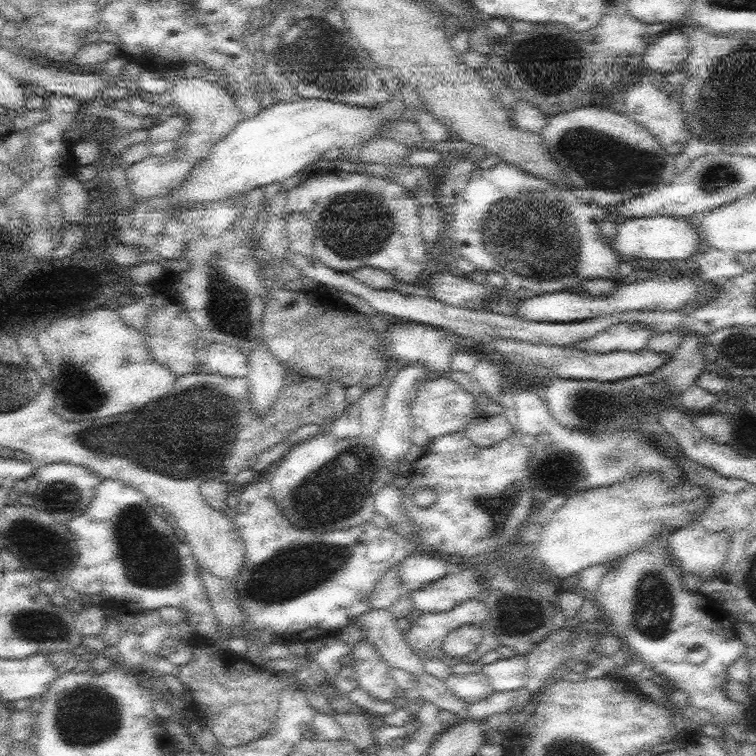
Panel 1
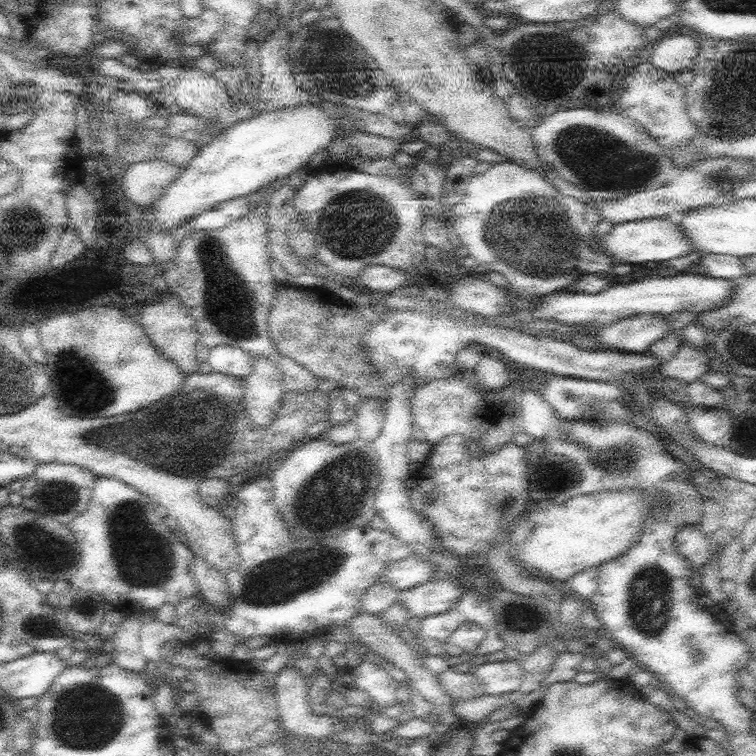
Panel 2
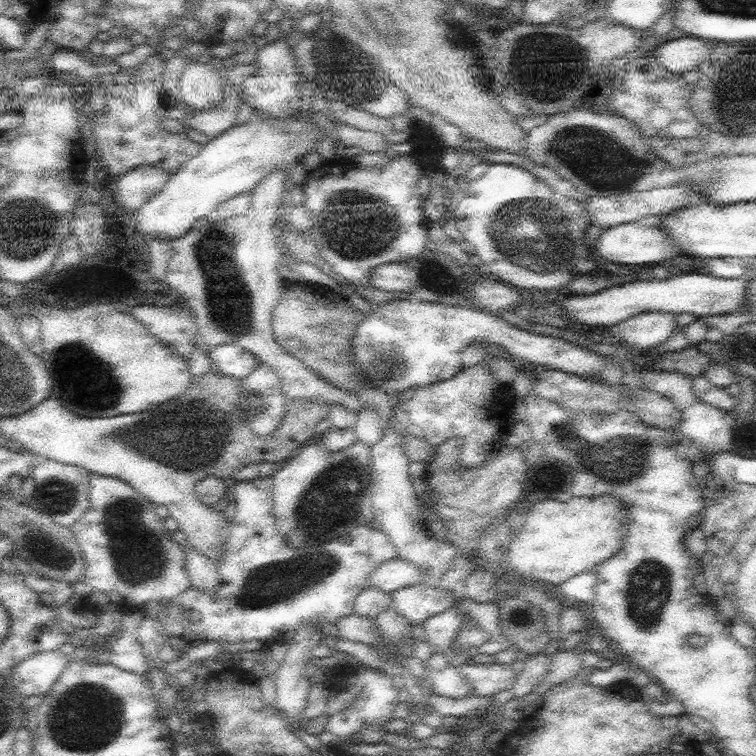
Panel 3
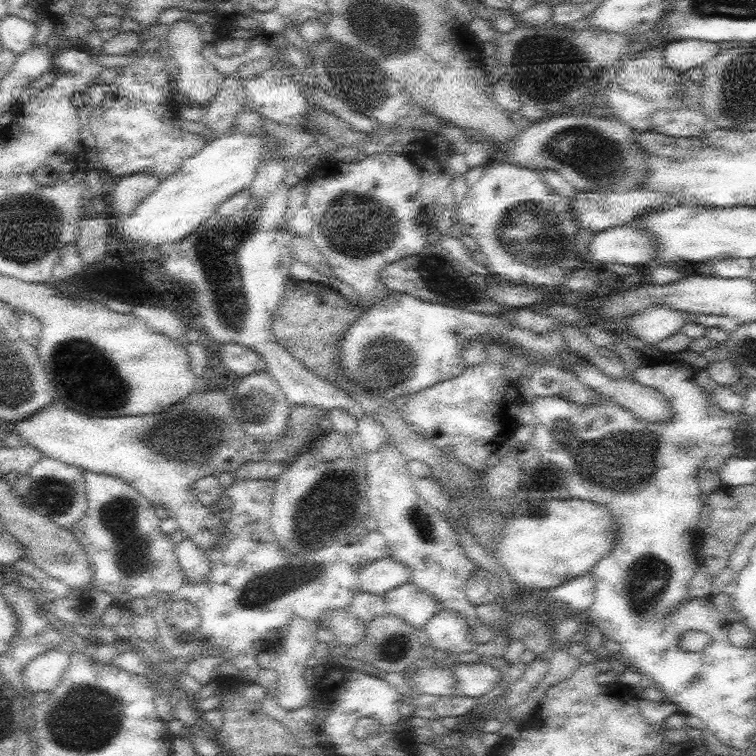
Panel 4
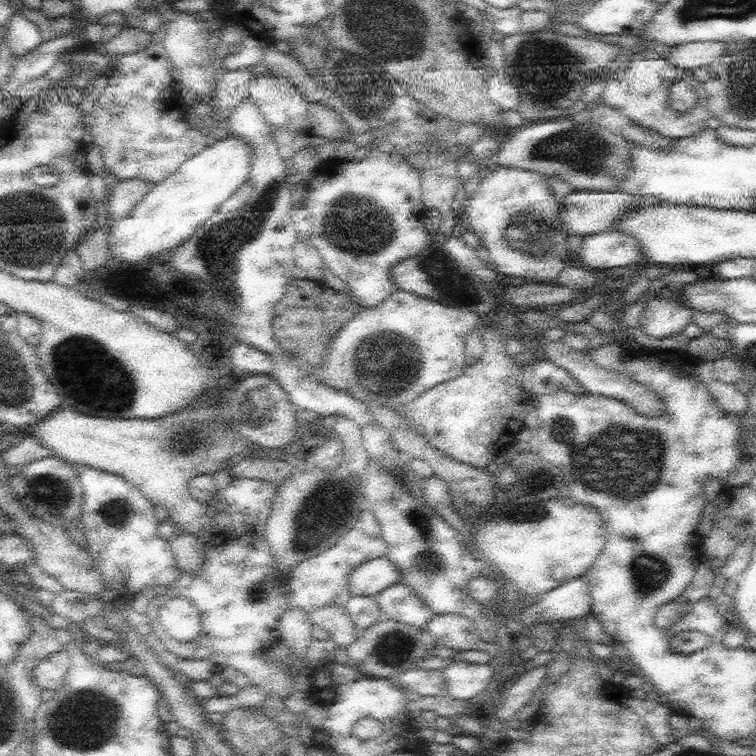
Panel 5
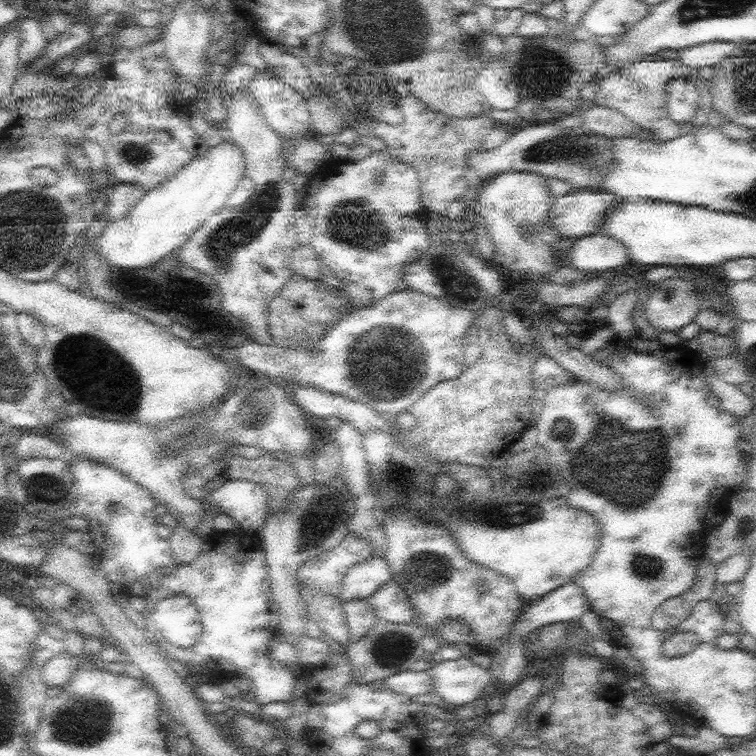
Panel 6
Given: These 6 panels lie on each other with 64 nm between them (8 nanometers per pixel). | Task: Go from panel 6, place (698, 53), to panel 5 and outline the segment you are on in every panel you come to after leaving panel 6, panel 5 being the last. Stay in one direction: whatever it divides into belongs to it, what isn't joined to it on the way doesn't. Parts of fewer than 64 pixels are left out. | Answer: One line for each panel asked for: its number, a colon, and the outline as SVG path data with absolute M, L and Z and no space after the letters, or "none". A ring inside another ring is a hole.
5: M693 42L693 44L683 44L671 50L669 60L679 68L679 70L687 70L693 72L699 66L709 66L711 62L719 60L725 52L725 46L729 44L705 44L705 42Z

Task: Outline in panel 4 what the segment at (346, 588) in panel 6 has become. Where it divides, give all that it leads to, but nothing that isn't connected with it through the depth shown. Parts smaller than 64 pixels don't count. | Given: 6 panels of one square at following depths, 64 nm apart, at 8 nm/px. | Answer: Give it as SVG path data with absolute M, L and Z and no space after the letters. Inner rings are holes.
M379 558L371 564L367 564L363 570L357 574L357 586L359 592L369 592L369 594L385 594L401 584L409 582L409 568L405 568L399 560L395 558Z

